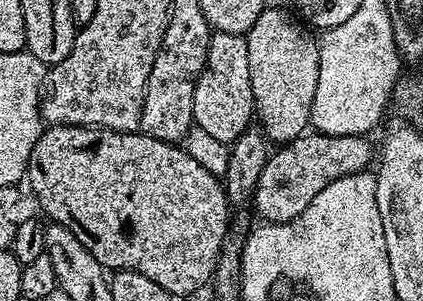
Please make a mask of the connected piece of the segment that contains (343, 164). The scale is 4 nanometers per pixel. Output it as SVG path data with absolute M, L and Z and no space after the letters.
M307 131L294 141L275 148L266 161L264 171L260 175L260 183L252 198L252 205L256 213L258 208L258 213L262 216L261 220L266 223L296 220L308 207L308 203L312 203L312 199L316 199L316 195L320 195L320 191L324 191L324 187L328 187L328 183L371 168L370 145L366 140L365 136L356 133L340 133L333 137L327 133Z

